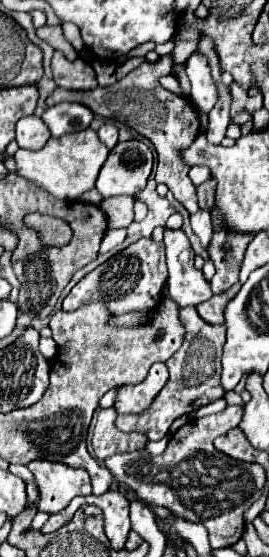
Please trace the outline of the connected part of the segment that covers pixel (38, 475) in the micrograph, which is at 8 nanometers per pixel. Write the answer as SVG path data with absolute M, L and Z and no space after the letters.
M41 459L31 461L27 467L33 473L41 491L37 511L53 515L63 511L73 497L91 495L91 477L83 467L75 469Z

